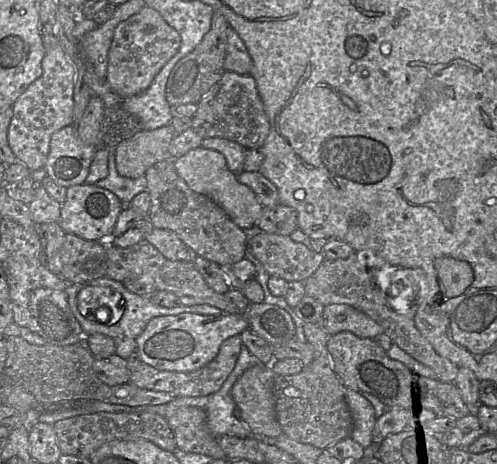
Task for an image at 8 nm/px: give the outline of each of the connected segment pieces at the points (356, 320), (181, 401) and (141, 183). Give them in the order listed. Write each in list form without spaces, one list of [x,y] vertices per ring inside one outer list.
[[[347,304],[325,306],[323,317],[317,324],[329,335],[348,331],[360,338],[374,339],[384,333],[384,329],[377,322]]]
[[[242,345],[239,358],[236,365],[228,376],[227,380],[224,382],[222,387],[215,393],[200,396],[200,397],[176,397],[171,402],[162,405],[146,405],[146,406],[127,406],[127,405],[117,405],[117,412],[149,412],[159,414],[163,417],[171,416],[175,411],[182,407],[195,406],[202,408],[207,414],[207,425],[215,437],[220,437],[223,435],[235,436],[239,438],[255,438],[255,435],[250,426],[241,418],[240,410],[238,409],[233,396],[232,387],[238,378],[244,373],[248,368],[260,363],[260,360],[254,356],[247,346]]]
[[[114,154],[108,157],[108,175],[94,185],[113,192],[123,204],[128,204],[138,193],[147,190],[145,174],[139,178],[128,178],[118,174]]]

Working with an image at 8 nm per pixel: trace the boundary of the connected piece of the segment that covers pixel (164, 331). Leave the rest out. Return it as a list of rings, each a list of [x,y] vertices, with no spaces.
[[[184,312],[152,318],[137,338],[137,352],[145,364],[160,370],[189,372],[197,370],[212,361],[221,344],[231,336],[240,335],[249,328],[242,314],[219,316]]]

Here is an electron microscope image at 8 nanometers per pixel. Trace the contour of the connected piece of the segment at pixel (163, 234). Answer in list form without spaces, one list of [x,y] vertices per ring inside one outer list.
[[[153,227],[150,232],[145,234],[144,239],[164,257],[172,261],[194,262],[198,256],[172,230]]]

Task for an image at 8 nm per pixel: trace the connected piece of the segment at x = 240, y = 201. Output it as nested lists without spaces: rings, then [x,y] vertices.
[[[202,146],[191,149],[175,160],[175,169],[191,190],[212,199],[238,227],[246,230],[257,225],[263,206],[254,191],[240,183],[238,178],[228,169],[222,153]]]

